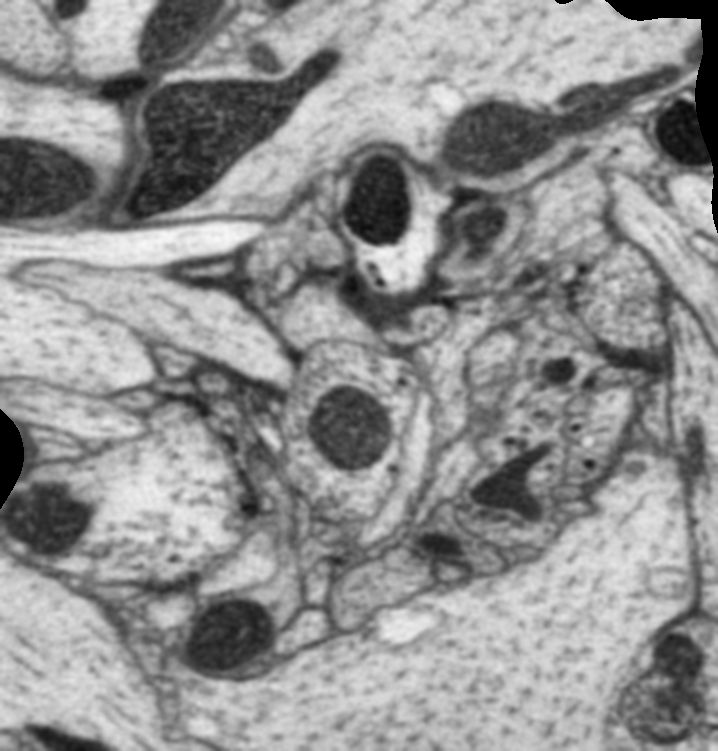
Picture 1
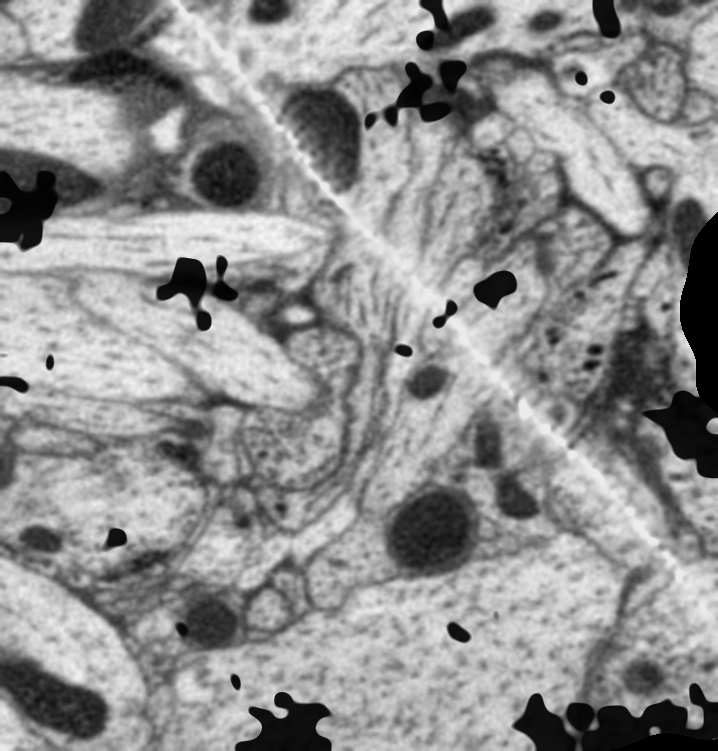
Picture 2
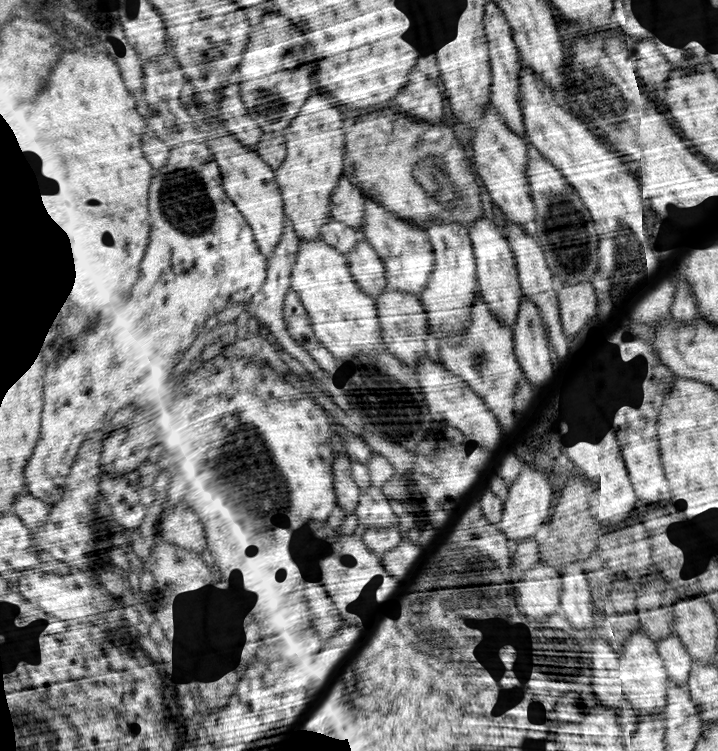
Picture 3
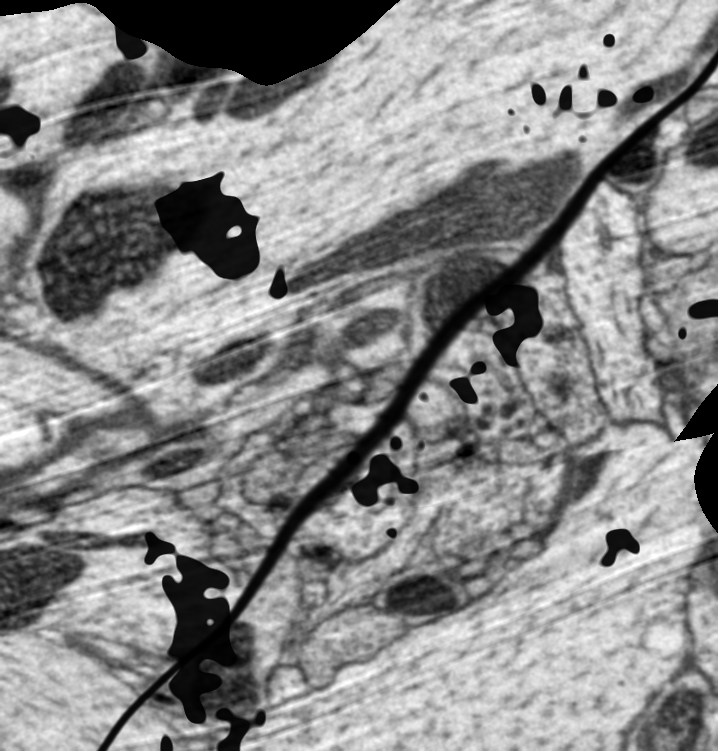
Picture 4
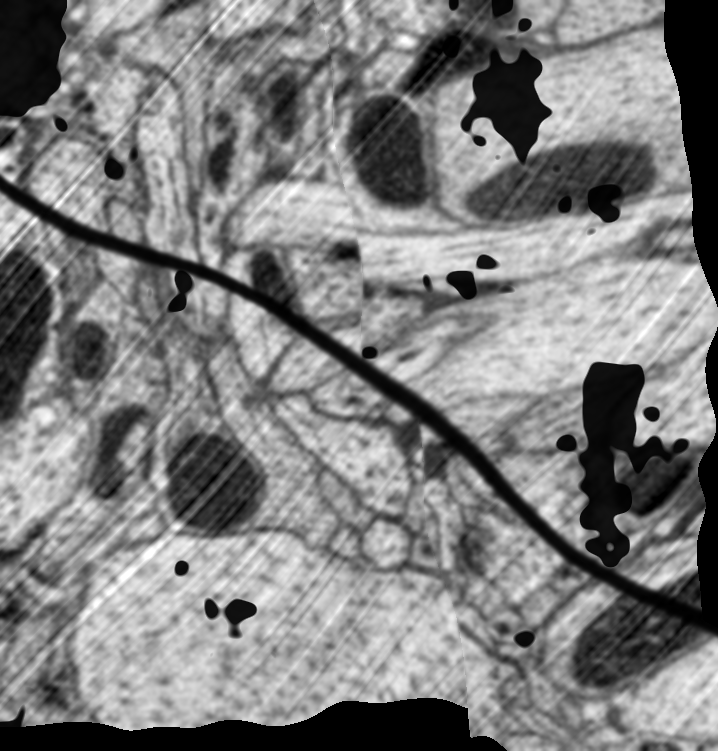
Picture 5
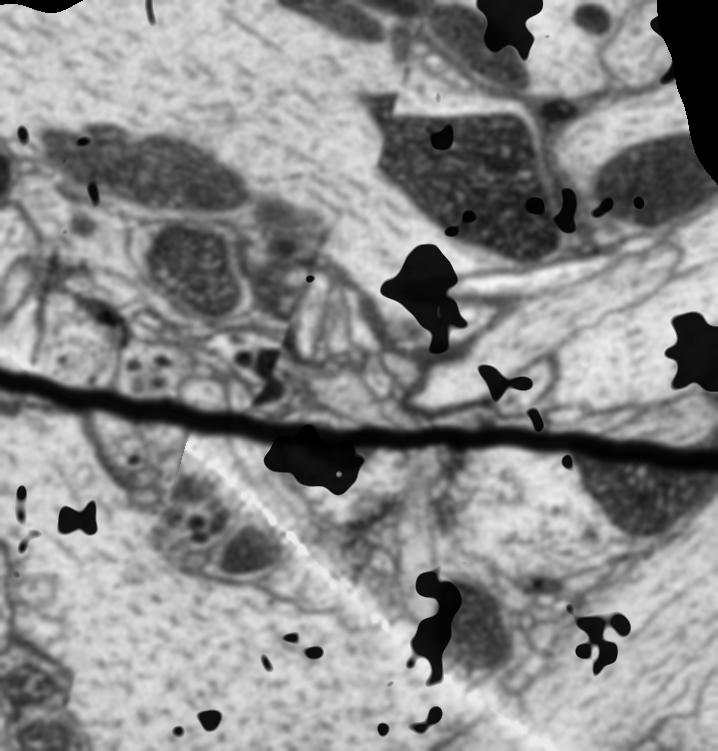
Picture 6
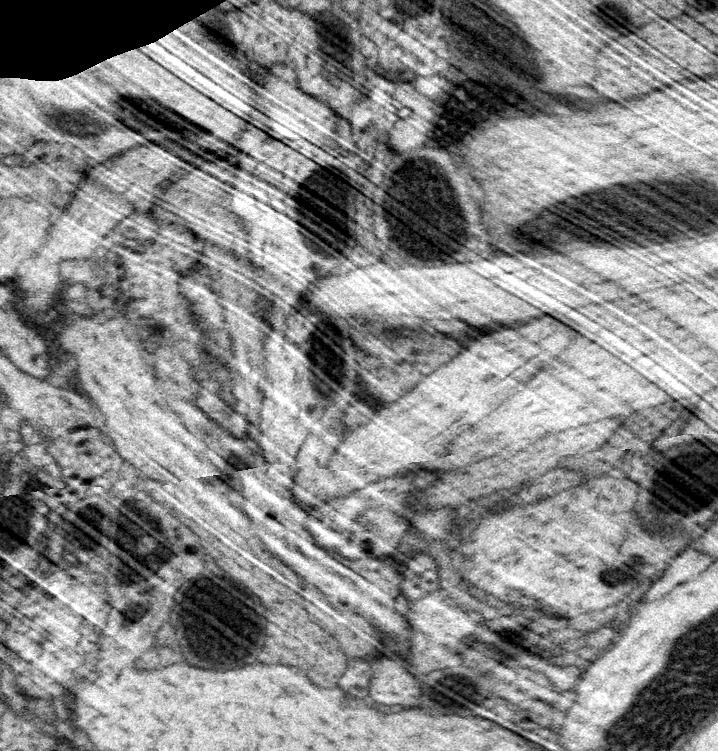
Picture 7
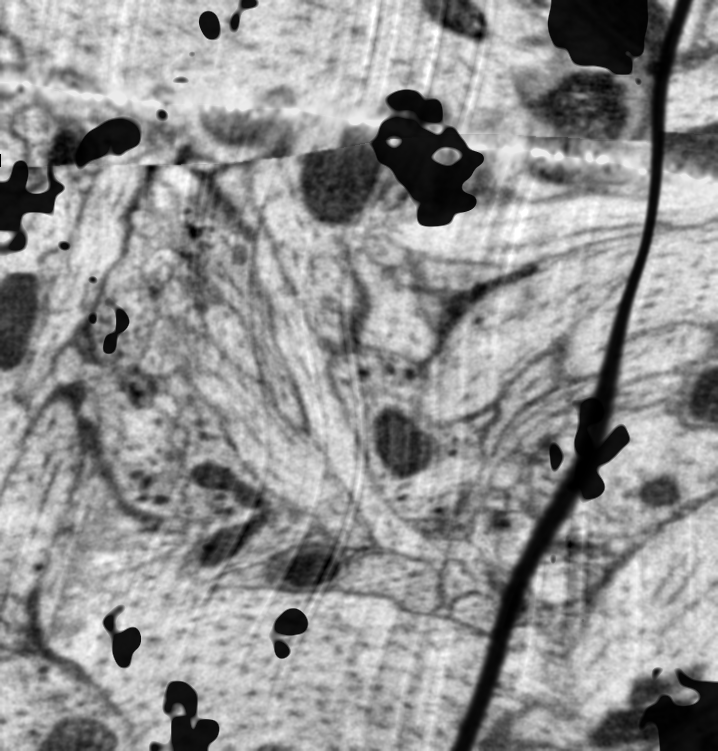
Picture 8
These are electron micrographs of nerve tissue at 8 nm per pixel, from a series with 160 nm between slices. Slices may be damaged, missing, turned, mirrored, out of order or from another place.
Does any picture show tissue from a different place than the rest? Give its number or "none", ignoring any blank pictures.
3

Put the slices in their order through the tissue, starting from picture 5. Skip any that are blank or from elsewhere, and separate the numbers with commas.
5, 7, 2, 8, 1, 6, 4

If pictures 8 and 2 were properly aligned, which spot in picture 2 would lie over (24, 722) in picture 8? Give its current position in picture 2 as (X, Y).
(691, 637)

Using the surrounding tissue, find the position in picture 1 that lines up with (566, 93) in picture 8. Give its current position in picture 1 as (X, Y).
(234, 107)

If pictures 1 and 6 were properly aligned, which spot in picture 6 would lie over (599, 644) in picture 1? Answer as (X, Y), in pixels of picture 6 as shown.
(105, 676)

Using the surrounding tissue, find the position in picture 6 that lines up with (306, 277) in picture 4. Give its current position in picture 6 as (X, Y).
(317, 223)

